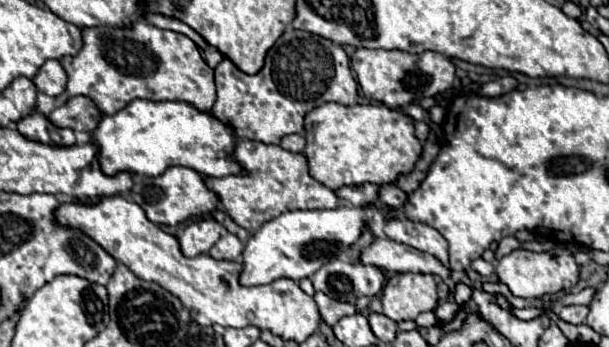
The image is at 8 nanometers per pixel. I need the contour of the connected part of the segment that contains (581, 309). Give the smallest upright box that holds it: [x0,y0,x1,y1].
[558,305,588,323]

